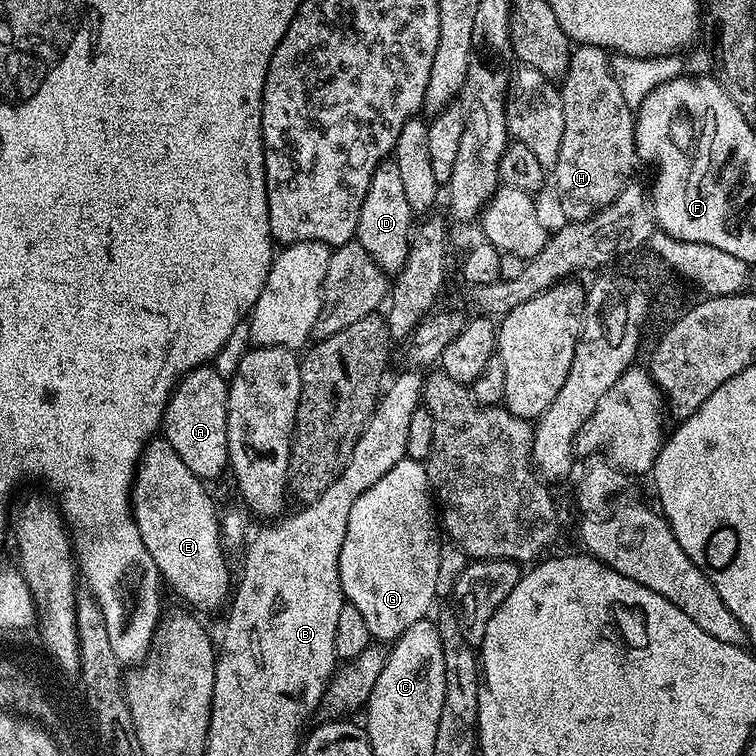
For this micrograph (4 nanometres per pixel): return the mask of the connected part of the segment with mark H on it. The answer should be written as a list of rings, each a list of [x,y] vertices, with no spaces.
[[[582,44],[572,49],[572,57],[570,64],[566,70],[563,80],[558,84],[560,97],[562,98],[562,114],[566,117],[566,122],[562,129],[562,147],[558,149],[558,162],[555,168],[551,169],[550,176],[556,179],[556,196],[560,199],[560,208],[565,212],[568,220],[585,220],[594,215],[598,210],[602,210],[608,204],[613,204],[618,198],[618,194],[625,186],[630,183],[628,176],[632,172],[632,163],[637,163],[636,154],[636,124],[634,121],[633,105],[626,102],[626,98],[622,98],[622,90],[618,87],[618,82],[612,73],[612,61],[609,53],[603,48],[595,48],[593,44]]]

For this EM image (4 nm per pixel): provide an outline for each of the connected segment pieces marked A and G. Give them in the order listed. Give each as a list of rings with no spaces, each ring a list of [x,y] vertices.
[[[201,366],[184,375],[164,411],[163,439],[178,450],[178,458],[190,466],[198,479],[211,482],[229,471],[226,410],[228,409],[228,380],[216,366]]]
[[[405,457],[360,495],[353,505],[339,555],[339,580],[347,603],[359,610],[375,641],[394,642],[414,622],[429,615],[428,610],[437,599],[438,558],[442,547],[442,536],[440,540],[439,535],[438,514],[428,481],[427,465],[423,461]]]

